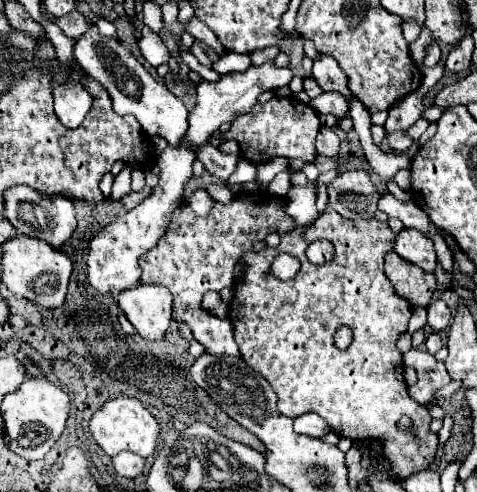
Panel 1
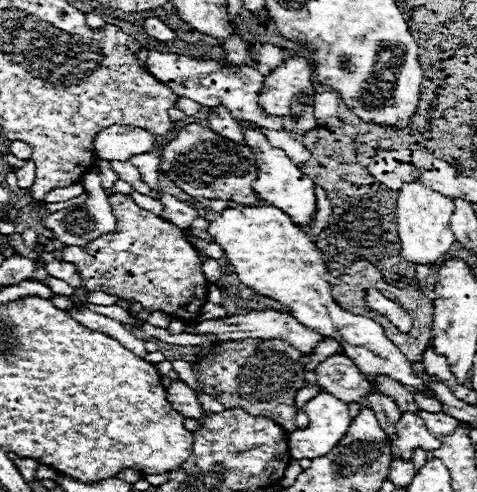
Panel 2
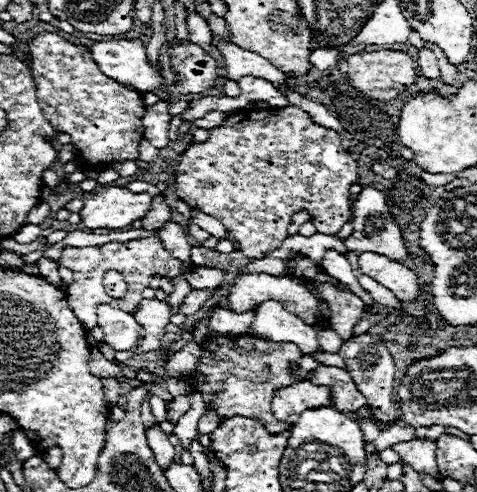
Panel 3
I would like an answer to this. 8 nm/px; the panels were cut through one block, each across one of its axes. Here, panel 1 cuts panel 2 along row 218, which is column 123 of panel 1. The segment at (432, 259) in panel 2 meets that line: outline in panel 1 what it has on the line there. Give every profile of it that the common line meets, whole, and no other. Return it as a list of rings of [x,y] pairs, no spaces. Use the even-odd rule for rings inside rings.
[[[114,398],[108,400],[98,412],[94,412],[94,416],[88,422],[90,434],[94,438],[94,442],[108,454],[108,456],[116,456],[122,450],[134,452],[142,458],[148,458],[154,454],[156,448],[156,438],[160,432],[158,422],[154,420],[154,416],[142,406],[140,400],[136,398]]]

